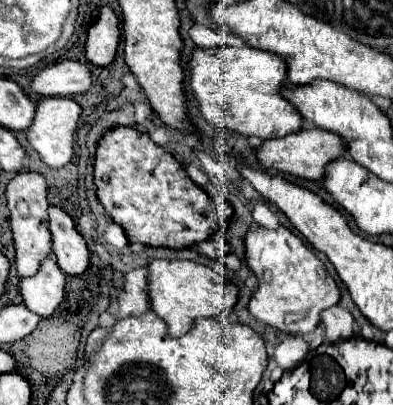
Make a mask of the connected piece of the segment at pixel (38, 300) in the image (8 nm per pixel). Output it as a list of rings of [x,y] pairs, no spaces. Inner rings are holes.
[[[54,257],[44,259],[34,277],[20,279],[20,291],[26,307],[40,317],[50,317],[64,301],[64,285],[66,273],[58,267]]]

